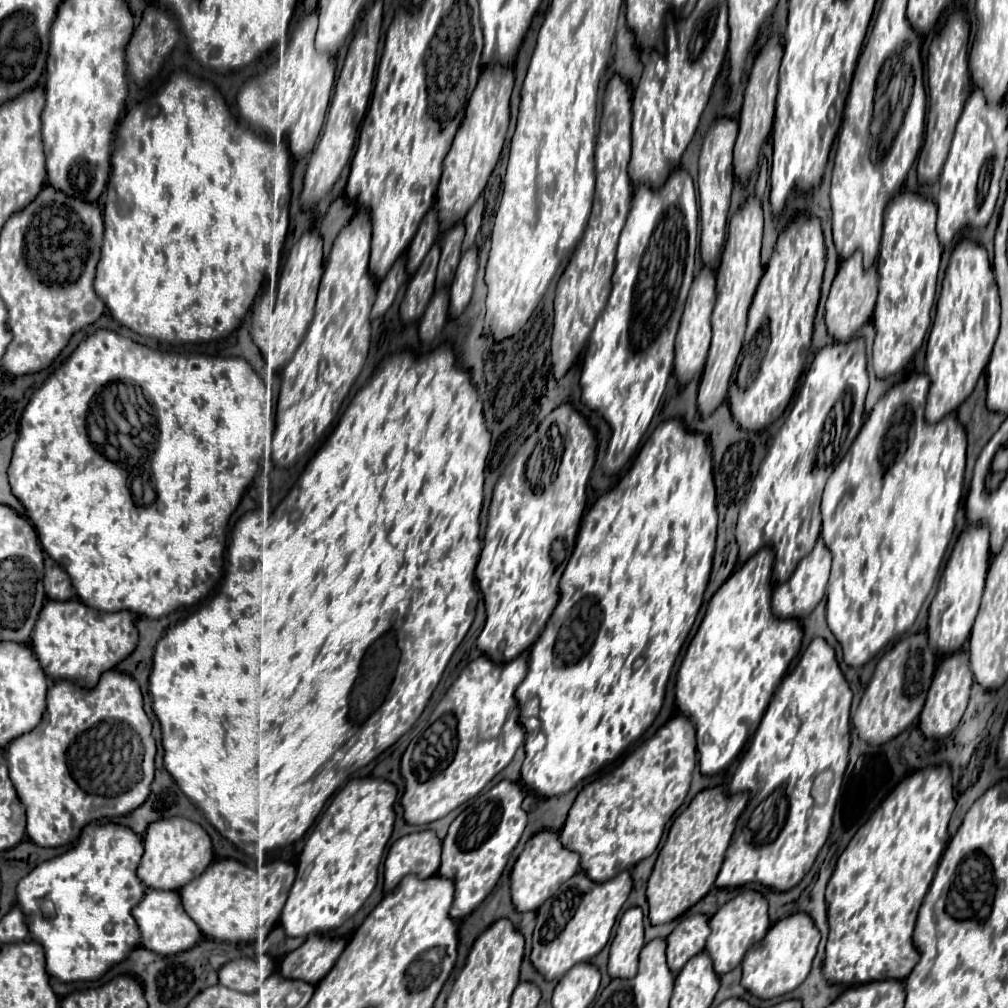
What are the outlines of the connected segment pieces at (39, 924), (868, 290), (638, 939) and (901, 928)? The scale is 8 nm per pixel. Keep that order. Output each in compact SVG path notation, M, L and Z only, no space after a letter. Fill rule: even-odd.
M89 823L69 851L39 863L19 881L17 903L25 911L31 939L39 941L45 949L49 975L65 983L95 981L111 965L125 959L129 949L141 943L137 923L131 915L131 909L145 895L145 885L137 877L141 853L141 837L125 829L125 825ZM45 897L55 905L53 917L41 909ZM107 925L111 925L111 931L105 929Z
M857 249L849 259L841 261L839 271L833 279L829 299L825 303L825 323L829 333L835 337L835 341L851 341L859 327L871 319L873 307L877 299L877 269L875 265L865 269L861 263L861 251Z
M631 907L623 913L615 937L609 949L609 975L611 977L635 977L639 951L643 941L643 913L639 907Z
M935 765L917 769L907 775L899 785L883 799L883 803L871 813L871 817L853 835L835 871L827 883L827 915L829 915L829 941L825 953L825 977L831 983L861 985L881 979L905 979L915 963L919 951L913 943L913 927L921 901L931 885L941 853L949 841L947 823L955 807L951 769L949 765Z

